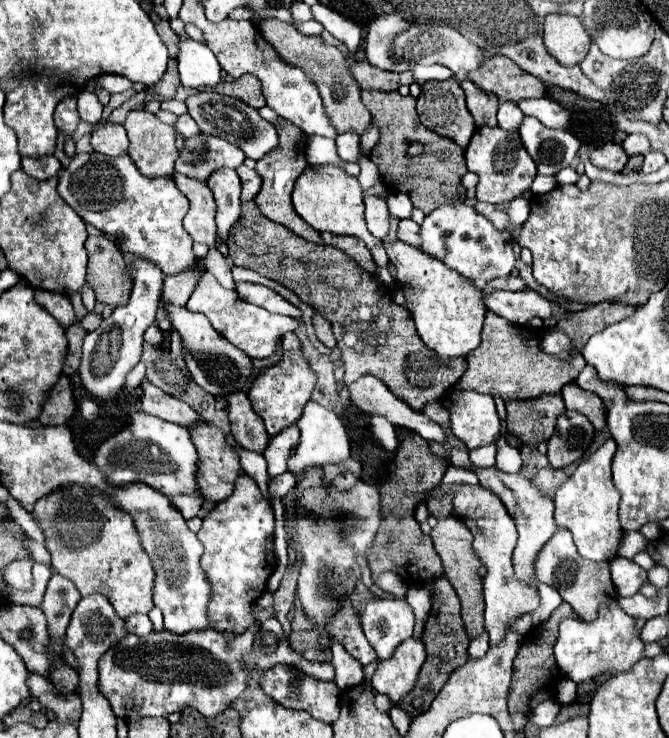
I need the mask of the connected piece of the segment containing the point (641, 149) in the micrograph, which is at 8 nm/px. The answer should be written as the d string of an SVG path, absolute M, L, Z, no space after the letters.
M639 134L627 136L621 146L625 148L625 154L627 154L627 156L647 154L647 152L649 152L649 142L647 142L647 138L645 138L645 136L639 136Z

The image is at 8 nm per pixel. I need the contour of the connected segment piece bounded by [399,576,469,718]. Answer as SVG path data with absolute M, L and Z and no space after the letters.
M437 578L435 580L435 596L433 596L433 608L429 614L429 620L425 624L423 630L423 644L427 648L427 660L419 672L417 684L411 692L407 692L399 704L399 708L403 708L405 712L411 714L411 718L417 718L421 712L425 712L429 708L429 704L435 700L435 696L439 694L439 690L443 688L443 684L447 682L449 674L463 666L467 662L467 646L469 646L469 636L463 628L463 620L459 614L459 598L453 590L453 586L447 582L447 578Z

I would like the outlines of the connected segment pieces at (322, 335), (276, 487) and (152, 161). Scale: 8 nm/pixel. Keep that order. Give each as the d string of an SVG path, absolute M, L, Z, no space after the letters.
M315 314L315 316L313 316L313 326L315 326L317 338L319 338L327 348L333 348L333 346L335 346L335 338L333 338L333 332L331 332L331 324L329 324L321 314Z
M285 472L285 474L275 476L275 478L269 480L269 492L271 492L273 496L283 498L287 492L291 492L291 490L295 488L295 484L297 484L295 476L293 476L291 472Z
M131 110L123 122L123 128L127 130L129 136L127 154L133 158L137 170L149 178L171 178L175 172L173 164L179 156L175 146L175 130L163 124L155 114L149 114L145 110Z

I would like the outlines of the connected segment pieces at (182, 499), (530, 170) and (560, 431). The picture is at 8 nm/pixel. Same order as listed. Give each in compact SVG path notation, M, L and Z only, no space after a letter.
M177 494L177 496L167 496L169 502L183 514L185 520L191 520L193 516L197 516L197 512L201 510L203 500L197 496L185 496L185 494Z
M499 126L495 128L477 128L467 150L465 160L469 172L479 176L477 184L477 200L481 202L493 202L493 204L505 204L511 202L525 192L531 190L533 178L537 176L535 162L525 152L521 138L517 132L505 132Z
M565 412L557 420L555 434L547 442L547 458L553 470L563 470L577 462L593 442L595 428L579 412Z

